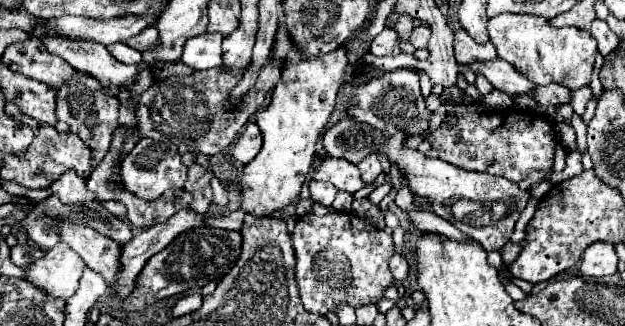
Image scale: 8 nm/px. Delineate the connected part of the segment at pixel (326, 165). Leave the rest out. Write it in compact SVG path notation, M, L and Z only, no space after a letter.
M326 156L324 162L316 168L314 180L330 182L338 190L346 190L350 194L360 190L360 188L364 188L364 180L360 178L358 166L354 166L352 162L346 162L344 158L330 158L330 156Z

